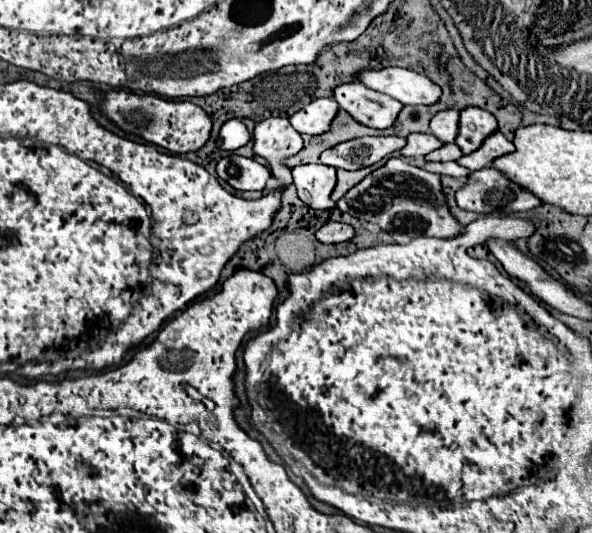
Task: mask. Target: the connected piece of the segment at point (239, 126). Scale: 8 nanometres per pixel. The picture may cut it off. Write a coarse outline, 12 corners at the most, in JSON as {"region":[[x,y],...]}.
{"region":[[229,119],[217,137],[217,147],[237,151],[249,141],[241,119]]}

